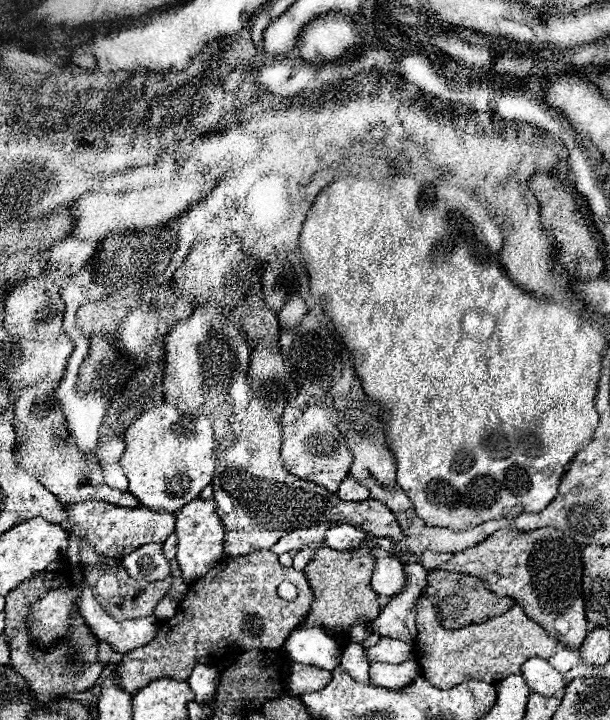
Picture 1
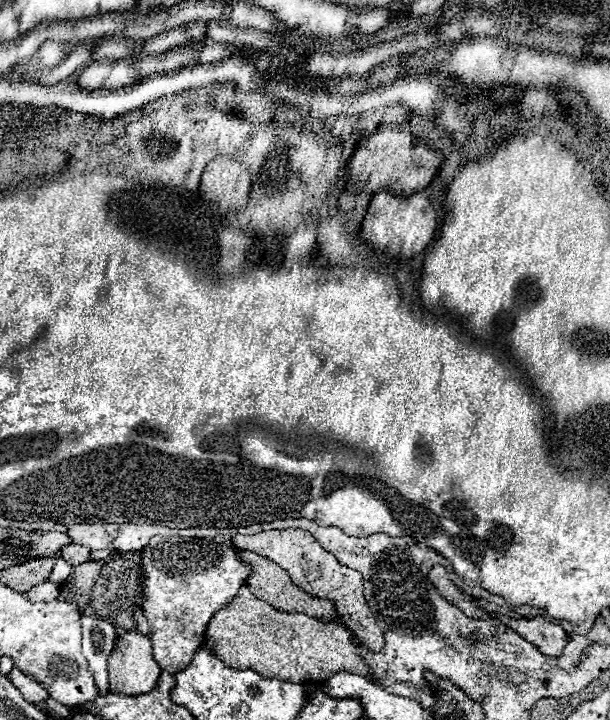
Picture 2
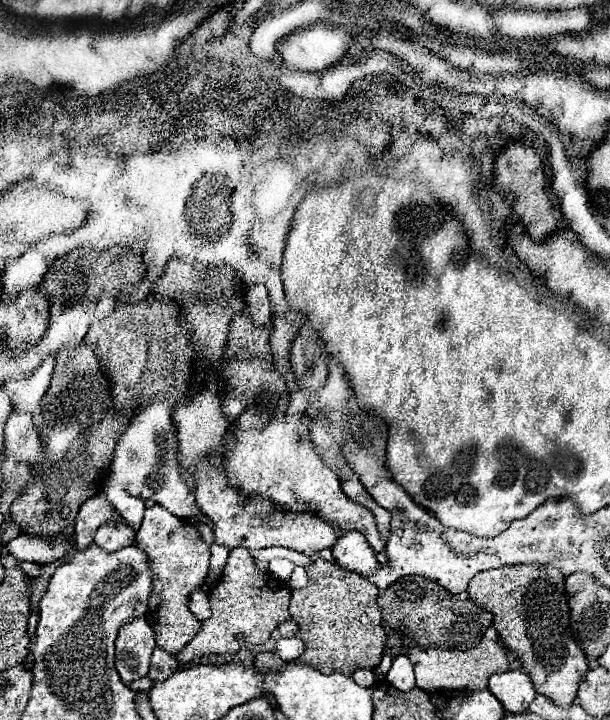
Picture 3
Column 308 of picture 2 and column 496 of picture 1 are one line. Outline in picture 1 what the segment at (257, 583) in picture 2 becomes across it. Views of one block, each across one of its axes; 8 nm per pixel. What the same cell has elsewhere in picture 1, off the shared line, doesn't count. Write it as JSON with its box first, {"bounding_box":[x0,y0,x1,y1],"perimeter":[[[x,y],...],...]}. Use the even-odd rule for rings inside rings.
{"bounding_box":[424,570,514,630],"perimeter":[[[430,570],[426,576],[426,588],[424,588],[424,596],[430,598],[430,602],[434,604],[434,608],[438,608],[438,618],[442,622],[444,628],[448,630],[458,630],[470,624],[482,624],[486,622],[486,618],[490,616],[498,616],[502,612],[508,612],[508,608],[514,604],[512,598],[504,596],[496,596],[490,590],[484,588],[484,584],[468,574],[456,574],[456,572],[448,572],[448,570]]]}

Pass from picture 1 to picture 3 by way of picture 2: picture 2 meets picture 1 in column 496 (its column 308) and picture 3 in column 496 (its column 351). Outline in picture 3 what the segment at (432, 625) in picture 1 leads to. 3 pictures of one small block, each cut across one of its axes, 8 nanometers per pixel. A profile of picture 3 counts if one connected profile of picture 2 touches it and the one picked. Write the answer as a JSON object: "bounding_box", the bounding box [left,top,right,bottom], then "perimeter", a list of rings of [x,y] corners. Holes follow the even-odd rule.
{"bounding_box":[408,626,510,692],"perimeter":[[[492,626],[484,632],[484,638],[480,640],[480,644],[476,648],[470,648],[470,650],[428,648],[428,650],[424,650],[424,648],[414,644],[414,646],[408,648],[408,656],[410,656],[412,664],[414,664],[416,686],[426,690],[426,692],[434,692],[434,690],[462,690],[462,688],[484,690],[488,686],[488,678],[492,674],[510,670],[508,648],[498,638],[498,632]]]}

